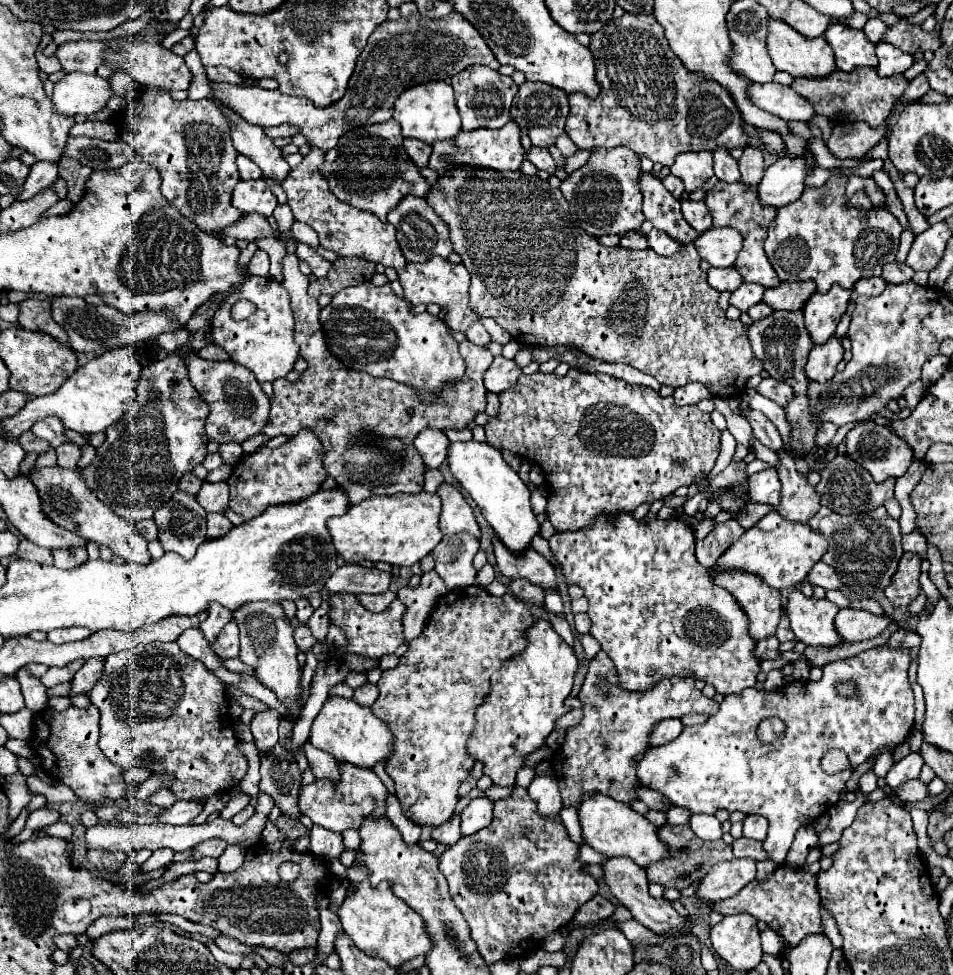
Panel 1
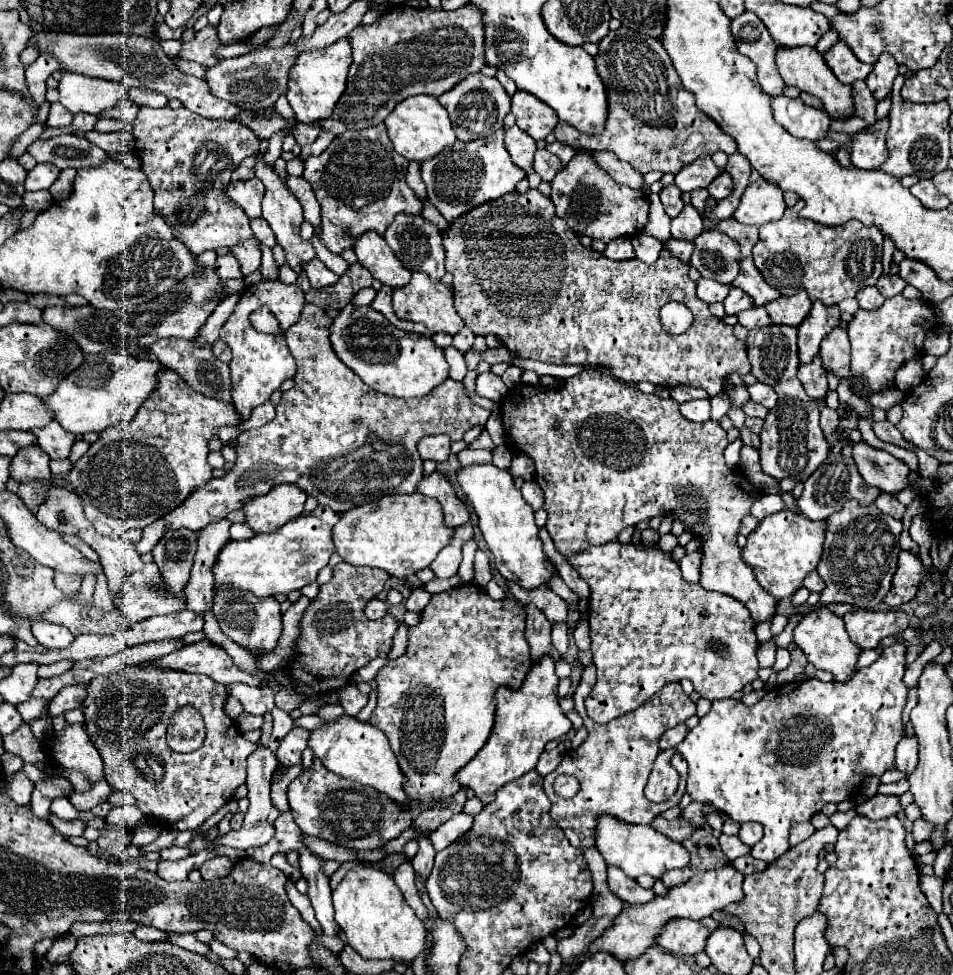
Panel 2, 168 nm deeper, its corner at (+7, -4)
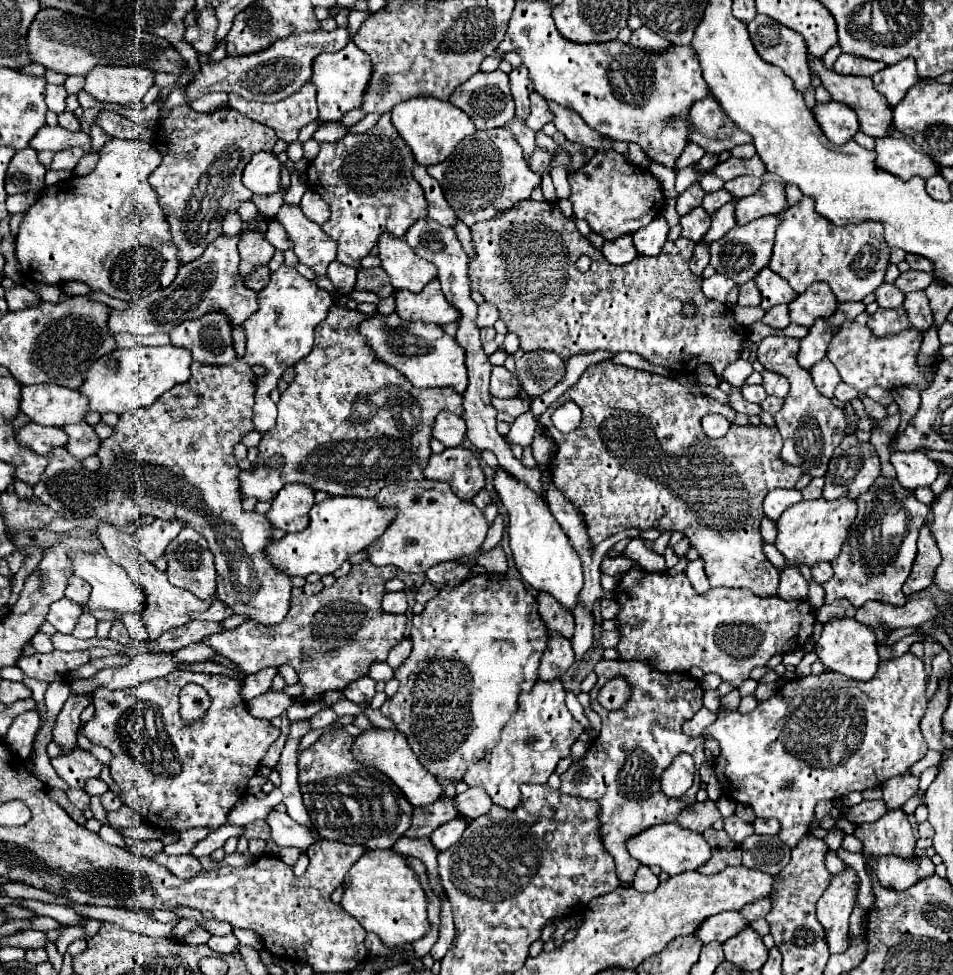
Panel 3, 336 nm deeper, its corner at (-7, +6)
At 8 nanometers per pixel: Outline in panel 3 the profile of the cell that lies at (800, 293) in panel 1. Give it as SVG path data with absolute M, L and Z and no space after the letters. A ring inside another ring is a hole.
M815 282L807 288L807 292L799 294L797 300L789 304L791 320L799 326L811 328L817 318L829 318L837 310L837 300L831 288L823 282Z

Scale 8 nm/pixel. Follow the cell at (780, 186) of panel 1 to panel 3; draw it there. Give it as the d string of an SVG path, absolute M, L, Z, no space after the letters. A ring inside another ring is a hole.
M765 182L755 196L745 196L735 202L735 220L741 226L767 214L779 214L785 206L785 186L779 182Z

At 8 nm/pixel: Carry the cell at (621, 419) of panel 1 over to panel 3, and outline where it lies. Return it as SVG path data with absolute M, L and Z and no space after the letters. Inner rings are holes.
M607 360L589 366L579 382L565 390L565 394L559 396L547 412L543 412L539 422L557 444L557 454L549 464L553 482L567 500L581 510L591 544L599 544L627 528L681 532L705 562L705 574L711 586L747 588L757 596L775 596L779 572L767 560L763 538L759 536L763 498L775 488L795 488L795 482L803 472L801 468L781 460L783 440L775 426L737 426L733 424L733 416L735 412L731 406L711 396L695 396L675 378L657 376ZM565 402L575 402L583 410L581 426L569 434L559 432L551 422L551 414ZM707 414L723 414L731 422L725 438L713 440L703 432L701 420Z

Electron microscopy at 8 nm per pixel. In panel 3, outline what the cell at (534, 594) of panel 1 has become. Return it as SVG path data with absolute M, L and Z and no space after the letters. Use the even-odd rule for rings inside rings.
M551 634L547 650L543 652L543 660L539 664L539 680L549 682L561 678L569 666L575 662L575 654L571 650L571 642L563 636Z

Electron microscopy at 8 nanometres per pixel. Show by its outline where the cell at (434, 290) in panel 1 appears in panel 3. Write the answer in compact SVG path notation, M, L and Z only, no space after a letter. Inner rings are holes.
M439 280L427 284L427 288L423 288L423 292L419 294L413 294L409 290L397 290L395 302L397 302L395 312L403 320L433 322L439 326L459 320L459 312L445 300L439 288Z

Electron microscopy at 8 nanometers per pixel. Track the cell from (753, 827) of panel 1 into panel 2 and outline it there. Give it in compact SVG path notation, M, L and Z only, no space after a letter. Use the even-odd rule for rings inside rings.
M747 822L739 830L739 838L747 846L753 846L753 844L757 844L763 838L763 826L759 826L757 822Z

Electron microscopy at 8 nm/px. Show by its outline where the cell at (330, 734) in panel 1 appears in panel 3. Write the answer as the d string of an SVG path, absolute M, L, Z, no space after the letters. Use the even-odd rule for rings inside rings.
M373 728L373 730L365 730L361 736L355 738L355 744L353 744L353 756L355 760L359 760L361 764L369 764L369 766L375 766L379 768L383 774L387 774L395 786L407 796L407 800L415 806L415 808L421 808L421 806L427 806L427 804L433 804L435 800L441 798L443 794L443 788L441 784L437 782L437 778L427 772L423 768L423 764L419 764L417 756L411 752L405 736L401 732L393 732L393 730L381 730L381 728Z

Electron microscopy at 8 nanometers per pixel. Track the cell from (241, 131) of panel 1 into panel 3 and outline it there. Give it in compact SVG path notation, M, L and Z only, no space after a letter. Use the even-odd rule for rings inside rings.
M283 204L277 218L293 240L293 252L299 262L309 266L317 276L327 276L327 266L335 260L337 252L335 240L331 240L319 224L307 220L299 206Z

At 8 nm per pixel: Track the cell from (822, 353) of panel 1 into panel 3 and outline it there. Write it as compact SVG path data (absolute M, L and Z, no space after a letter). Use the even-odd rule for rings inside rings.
M823 358L823 360L819 360L809 372L811 372L811 376L813 376L813 382L815 382L817 390L819 390L823 396L833 398L835 386L841 382L841 376L839 376L837 368L835 368L827 358Z

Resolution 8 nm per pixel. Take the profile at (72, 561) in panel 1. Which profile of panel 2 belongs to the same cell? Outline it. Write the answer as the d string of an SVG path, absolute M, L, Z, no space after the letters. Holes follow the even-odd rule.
M55 574L55 586L63 592L63 594L73 594L79 590L81 586L81 576L75 574Z

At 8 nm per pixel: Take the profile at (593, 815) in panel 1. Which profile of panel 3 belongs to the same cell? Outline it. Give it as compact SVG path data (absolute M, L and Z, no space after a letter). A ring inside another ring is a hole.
M675 822L673 824L659 824L655 828L649 828L637 836L633 836L631 840L627 840L627 848L629 848L629 854L633 858L637 858L641 864L659 866L669 876L685 872L685 870L699 870L699 866L703 866L711 858L711 848L705 842L703 834L693 832L693 830L685 830Z

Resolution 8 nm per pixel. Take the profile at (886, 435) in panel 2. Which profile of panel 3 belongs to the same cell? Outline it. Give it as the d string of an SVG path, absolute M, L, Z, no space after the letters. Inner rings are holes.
M861 396L861 402L863 402L863 406L865 406L865 412L867 412L871 418L879 420L879 418L887 416L887 410L885 410L885 406L881 406L879 402L875 402L875 400L867 398L867 396Z

